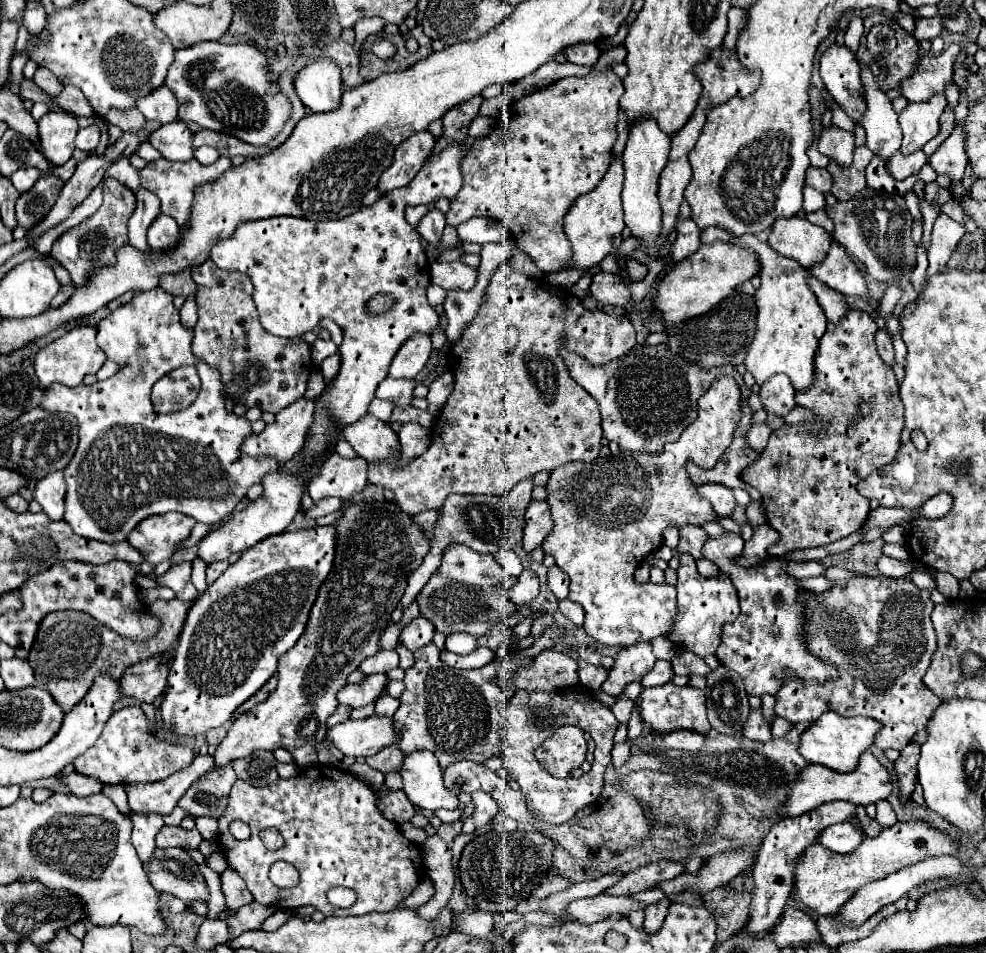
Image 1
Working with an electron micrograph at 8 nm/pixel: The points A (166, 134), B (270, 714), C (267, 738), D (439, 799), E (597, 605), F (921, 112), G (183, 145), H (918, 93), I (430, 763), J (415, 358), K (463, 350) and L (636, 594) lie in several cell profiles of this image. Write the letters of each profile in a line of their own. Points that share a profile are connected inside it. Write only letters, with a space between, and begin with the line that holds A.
A G
B C
D I
E L
F
H
J
K

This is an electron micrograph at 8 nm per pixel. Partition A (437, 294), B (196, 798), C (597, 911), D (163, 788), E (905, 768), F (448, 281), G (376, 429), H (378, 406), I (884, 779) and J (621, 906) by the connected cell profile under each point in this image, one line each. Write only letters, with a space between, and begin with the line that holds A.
A
B
C J
D
E
F
G
H
I

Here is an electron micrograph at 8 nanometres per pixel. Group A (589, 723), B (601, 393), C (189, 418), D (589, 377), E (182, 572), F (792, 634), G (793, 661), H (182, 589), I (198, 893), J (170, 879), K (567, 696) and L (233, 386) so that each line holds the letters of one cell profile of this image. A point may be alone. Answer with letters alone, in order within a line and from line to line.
A K
B D
C
E H
F G
I J
L

